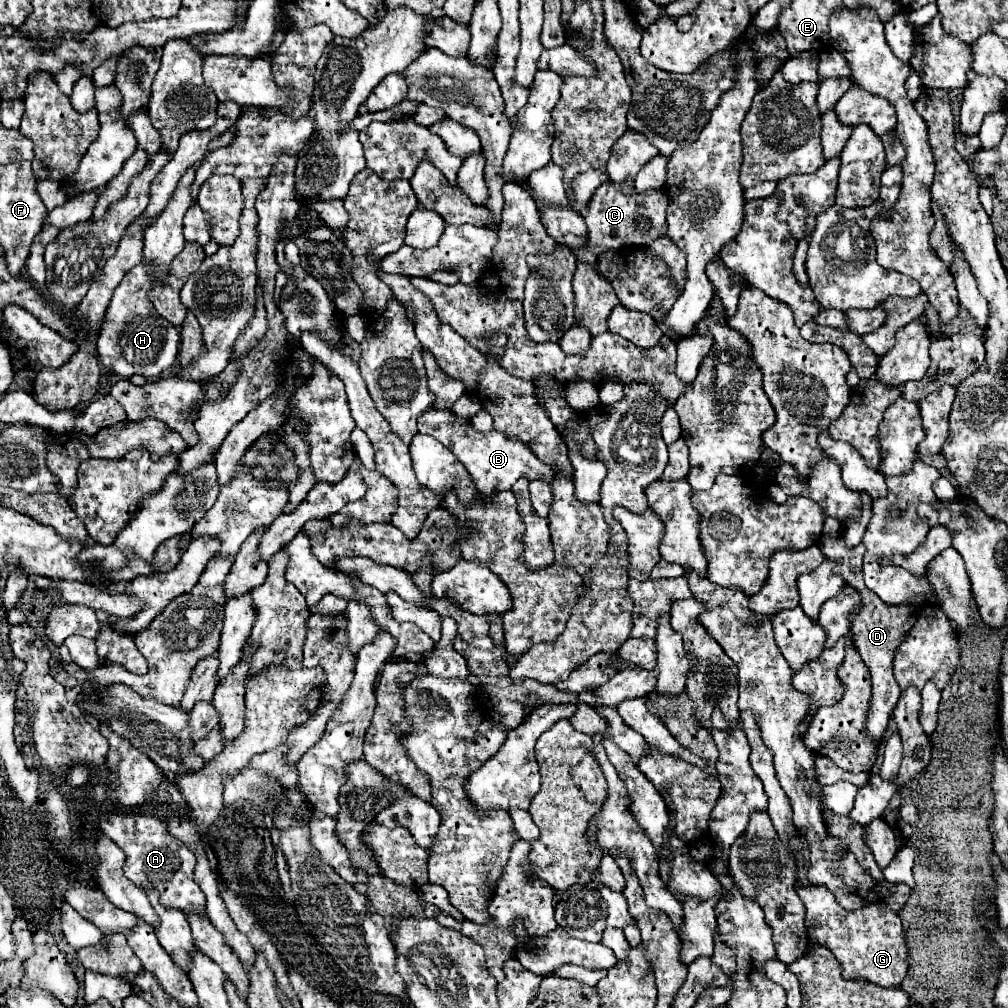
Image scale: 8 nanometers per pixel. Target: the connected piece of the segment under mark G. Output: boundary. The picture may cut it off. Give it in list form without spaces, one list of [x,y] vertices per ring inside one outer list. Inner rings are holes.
[[[796,882],[794,888],[806,906],[806,930],[810,942],[826,946],[836,956],[844,980],[862,980],[882,988],[896,988],[902,984],[908,972],[908,952],[896,912],[884,902],[864,904],[864,908],[848,912],[836,904],[836,898],[824,886]]]

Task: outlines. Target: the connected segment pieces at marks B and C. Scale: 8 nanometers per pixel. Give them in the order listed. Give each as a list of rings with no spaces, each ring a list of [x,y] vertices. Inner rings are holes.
[[[430,408],[428,412],[424,412],[418,420],[418,432],[426,432],[430,436],[434,436],[436,440],[440,440],[448,450],[454,452],[454,456],[464,464],[464,468],[468,470],[468,474],[472,476],[476,488],[482,494],[492,494],[492,492],[500,492],[500,490],[510,490],[512,484],[520,478],[528,478],[528,480],[544,480],[544,482],[552,482],[554,474],[552,468],[548,468],[548,464],[540,462],[536,456],[532,456],[530,448],[524,448],[524,444],[520,440],[514,438],[506,438],[504,434],[500,434],[498,430],[490,430],[486,432],[486,436],[482,432],[476,432],[470,424],[470,420],[458,418],[454,416],[450,410],[436,410]]]
[[[626,180],[622,184],[606,182],[604,186],[600,186],[594,192],[586,212],[582,212],[586,228],[588,228],[588,236],[586,236],[586,244],[582,248],[574,248],[572,254],[578,258],[578,262],[584,262],[584,264],[590,264],[592,268],[596,268],[598,256],[606,250],[632,246],[632,244],[648,246],[656,236],[666,232],[666,206],[668,206],[668,196],[664,190],[636,194],[630,180]],[[638,216],[648,216],[648,220],[652,220],[652,228],[648,232],[636,232]]]

